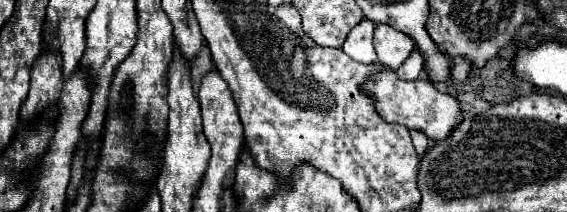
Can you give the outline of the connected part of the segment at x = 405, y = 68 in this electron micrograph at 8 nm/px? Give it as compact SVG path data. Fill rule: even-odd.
M414 49L414 51L410 53L410 57L398 67L396 75L398 75L400 79L414 81L414 79L422 77L422 65L424 65L424 61L418 57L418 49Z

